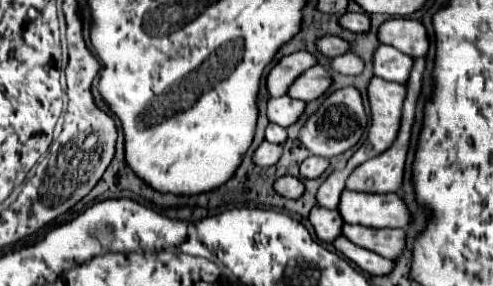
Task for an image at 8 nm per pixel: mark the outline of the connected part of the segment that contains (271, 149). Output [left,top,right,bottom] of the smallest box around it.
[254,142,282,166]

